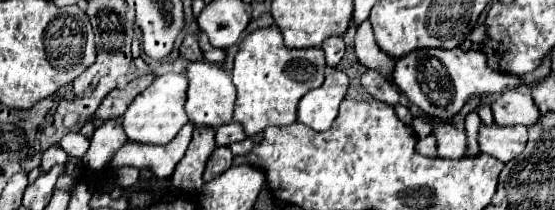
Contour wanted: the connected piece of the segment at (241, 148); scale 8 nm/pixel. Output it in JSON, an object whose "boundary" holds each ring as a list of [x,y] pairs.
{"boundary":[[[261,135],[247,137],[247,139],[239,141],[239,143],[231,143],[231,151],[233,151],[233,155],[247,155],[255,147],[255,143],[259,143],[259,141],[261,141]]]}

